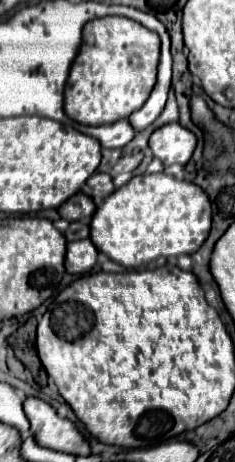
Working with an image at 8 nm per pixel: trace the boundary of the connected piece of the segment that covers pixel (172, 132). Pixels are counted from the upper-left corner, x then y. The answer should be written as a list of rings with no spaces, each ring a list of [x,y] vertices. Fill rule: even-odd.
[[[179,122],[157,128],[149,138],[149,148],[153,156],[163,162],[163,166],[171,164],[185,166],[195,150],[195,144],[197,144],[195,134],[183,128]]]

